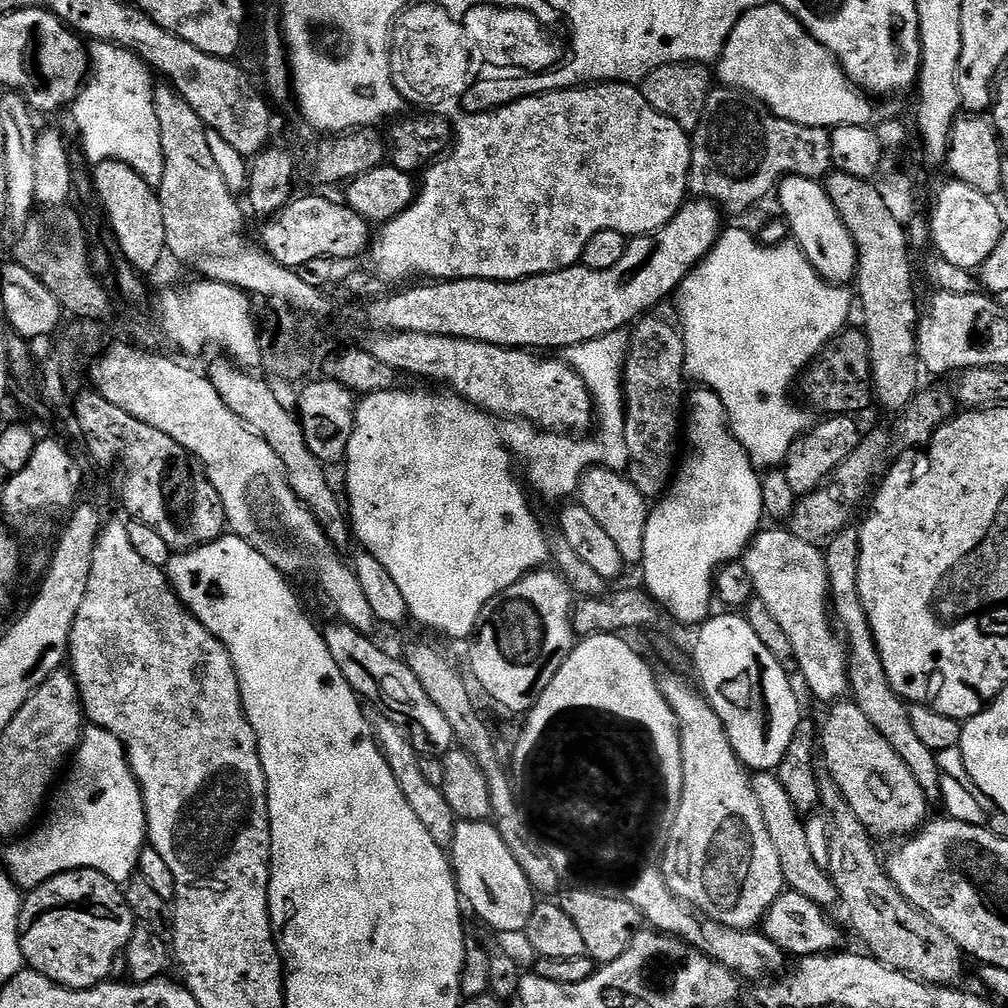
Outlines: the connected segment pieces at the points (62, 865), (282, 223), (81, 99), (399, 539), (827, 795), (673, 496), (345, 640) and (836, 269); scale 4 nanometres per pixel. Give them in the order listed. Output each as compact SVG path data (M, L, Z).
M95 726L85 727L59 788L55 793L57 796L56 805L52 808L52 820L46 821L41 828L33 827L23 838L9 843L12 845L4 856L3 867L12 877L13 884L21 890L31 890L63 872L89 868L106 874L106 878L110 878L115 884L127 885L127 880L136 872L140 852L146 846L148 827L144 799L128 765L128 755L124 753L122 742L118 742L118 738L110 734L110 730Z
M324 196L292 198L279 213L267 221L258 235L264 251L282 266L297 270L304 262L326 258L335 262L352 260L369 251L374 239L370 221L358 214L347 203L335 204Z
M93 43L90 48L90 75L70 113L80 131L80 144L89 165L107 160L126 162L150 187L159 189L163 174L162 142L155 114L154 73L136 53L116 44Z
M621 330L611 332L605 336L594 338L585 344L570 346L563 349L563 359L572 367L576 373L584 379L584 382L590 394L594 405L595 415L598 417L598 428L600 424L600 433L597 434L596 440L584 440L588 438L577 438L572 434L563 432L545 432L528 423L527 420L509 420L507 418L497 418L489 416L487 412L480 411L473 404L455 394L444 394L448 396L435 396L432 392L403 392L400 386L386 390L385 392L367 393L357 403L356 406L356 429L350 438L348 455L346 457L346 469L348 468L348 500L346 496L346 511L350 517L350 527L354 533L355 539L360 539L359 547L365 552L369 552L382 566L386 566L386 574L398 586L398 594L402 594L404 607L407 615L412 616L420 624L425 624L428 628L433 628L436 632L441 632L444 636L449 636L452 640L467 641L472 632L476 629L478 614L502 590L514 586L529 572L535 572L543 569L549 563L548 555L548 538L545 529L540 529L540 524L536 521L536 516L532 513L532 508L528 505L528 500L524 497L524 492L520 489L520 484L516 481L516 476L512 473L512 456L517 456L524 463L524 468L528 471L528 480L545 496L548 500L560 500L564 502L569 499L568 496L577 491L580 487L580 479L590 468L599 468L601 466L609 468L611 472L623 473L628 467L628 452L626 438L624 437L624 367L625 360L628 357L629 333Z
M820 776L819 815L823 817L826 839L829 842L829 866L826 869L832 877L838 893L839 903L844 903L848 920L856 931L856 936L865 944L867 951L899 972L905 972L916 980L927 984L956 986L961 983L965 957L960 948L926 914L922 914L894 886L888 876L888 869L876 857L872 849L873 837L858 822L858 814L850 810L850 802L842 798L842 790L833 782L831 776Z
M703 386L693 389L686 396L686 419L682 424L683 439L688 439L688 453L685 454L684 461L679 461L678 471L670 487L655 501L648 514L642 584L667 615L669 612L680 624L699 626L709 619L713 611L711 608L714 605L717 572L725 564L739 561L743 557L744 549L751 544L752 537L761 531L760 520L763 521L765 515L761 473L753 466L752 459L748 457L746 450L742 450L728 428L728 415L726 406L722 406L722 398Z
M336 622L333 628L323 629L324 641L330 650L330 658L338 662L338 670L342 670L342 678L350 682L350 686L360 697L361 701L372 703L371 707L382 713L394 726L398 726L404 735L412 741L417 752L431 754L433 757L443 757L445 752L452 751L454 741L450 722L430 702L426 690L422 690L422 682L410 674L410 670L404 665L403 659L391 656L383 652L378 645L365 633L354 630L349 624Z
M788 176L778 185L779 196L780 208L784 211L782 216L788 225L791 239L799 244L804 257L824 280L847 285L856 274L856 243L838 216L838 210L834 210L834 202L830 202L827 187L820 180Z

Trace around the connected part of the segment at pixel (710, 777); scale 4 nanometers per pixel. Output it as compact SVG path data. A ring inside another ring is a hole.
M661 675L658 685L662 698L676 716L684 775L681 804L674 814L673 826L663 853L664 880L677 900L687 901L707 919L730 928L755 929L763 921L768 907L785 891L786 885L774 842L770 842L770 833L766 831L766 822L762 819L758 798L754 798L749 773L736 757L722 722L716 711L709 706L703 691L695 687L692 689L680 676Z

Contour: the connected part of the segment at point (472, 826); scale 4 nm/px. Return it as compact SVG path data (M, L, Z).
M459 821L450 845L450 863L463 903L476 911L478 919L485 920L496 932L523 933L530 922L530 914L536 909L538 897L532 893L529 873L518 866L514 854L510 854L506 842L502 842L502 834L498 834L495 823Z

